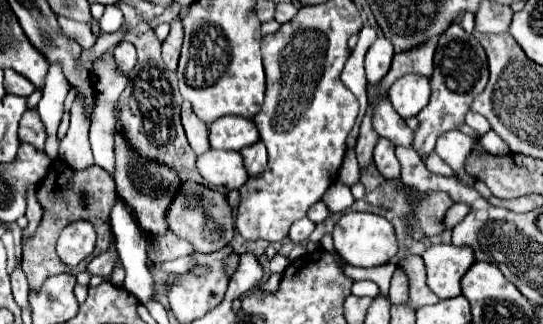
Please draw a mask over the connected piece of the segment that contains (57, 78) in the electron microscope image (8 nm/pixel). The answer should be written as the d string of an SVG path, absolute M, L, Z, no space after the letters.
M57 64L49 66L49 74L45 80L45 88L43 88L43 98L37 106L37 112L47 128L45 152L51 160L55 160L59 156L57 126L59 126L61 116L63 116L63 102L65 102L67 92L69 92L69 86L67 86L67 80L65 80L61 68Z

